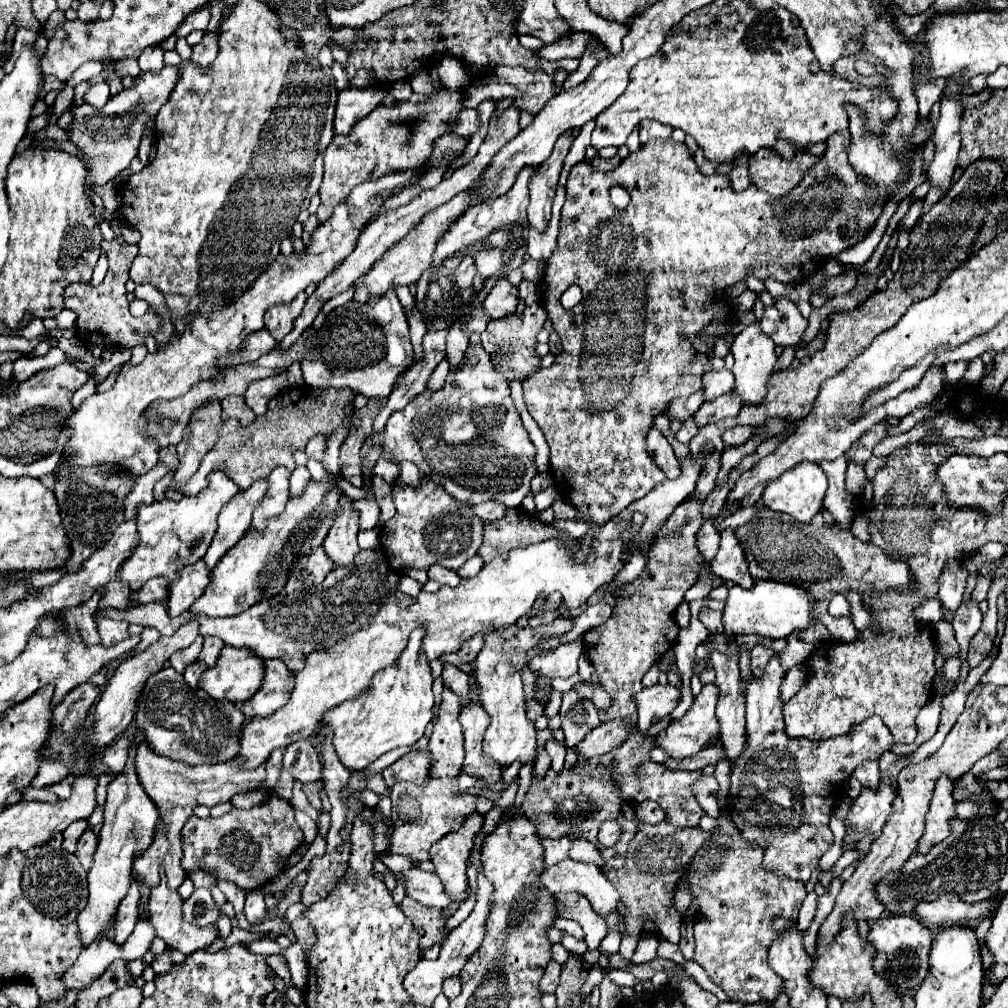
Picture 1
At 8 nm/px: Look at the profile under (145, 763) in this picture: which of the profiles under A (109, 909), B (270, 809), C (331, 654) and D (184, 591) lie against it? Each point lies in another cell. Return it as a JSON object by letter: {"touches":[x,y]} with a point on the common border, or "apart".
{"A":{"touches":[149,799]},"B":{"touches":[181,843]},"C":{"touches":[247,768]},"D":"apart"}

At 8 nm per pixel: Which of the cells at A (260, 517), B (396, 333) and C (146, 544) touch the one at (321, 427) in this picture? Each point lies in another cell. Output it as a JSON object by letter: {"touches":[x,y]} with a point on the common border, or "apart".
{"A":{"touches":[276,467]},"B":{"touches":[337,388]},"C":{"touches":[208,481]}}

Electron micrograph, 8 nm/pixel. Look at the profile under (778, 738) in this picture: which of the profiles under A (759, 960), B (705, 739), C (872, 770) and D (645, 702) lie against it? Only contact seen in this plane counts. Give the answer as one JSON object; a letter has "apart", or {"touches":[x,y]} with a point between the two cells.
{"A":{"touches":[778,875]},"B":"apart","C":{"touches":[862,761]},"D":"apart"}

